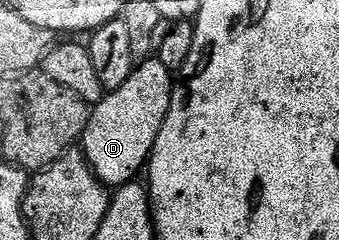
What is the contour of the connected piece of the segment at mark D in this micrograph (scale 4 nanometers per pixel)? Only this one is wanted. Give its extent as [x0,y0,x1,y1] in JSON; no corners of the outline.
[82,58,174,190]

